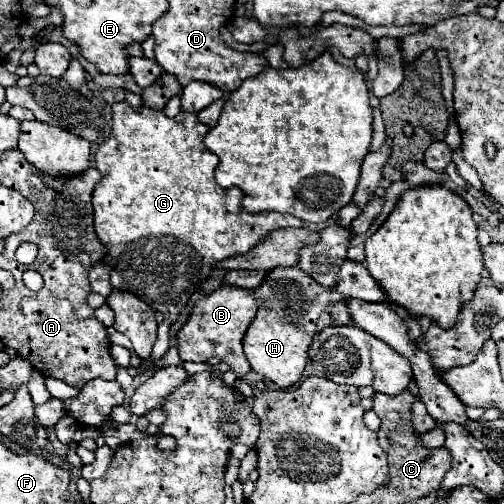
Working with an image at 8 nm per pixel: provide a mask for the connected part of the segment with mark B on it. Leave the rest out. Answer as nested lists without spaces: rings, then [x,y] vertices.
[[[238,286],[218,288],[216,292],[202,298],[194,306],[188,322],[178,332],[180,358],[190,362],[204,362],[210,356],[220,356],[224,362],[230,364],[230,370],[236,372],[238,378],[244,378],[250,370],[250,364],[242,350],[242,338],[248,326],[252,324],[252,320],[256,318],[256,312],[258,312],[258,300],[254,296],[254,290],[246,290]]]

